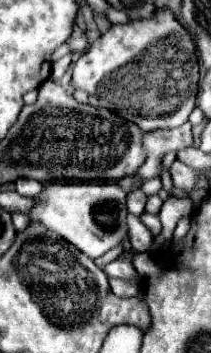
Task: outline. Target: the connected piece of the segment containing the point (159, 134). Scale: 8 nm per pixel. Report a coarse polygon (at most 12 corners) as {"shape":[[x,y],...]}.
{"shape":[[192,127],[158,129],[144,135],[148,159],[140,167],[148,181],[158,175],[160,157],[192,147]]}

